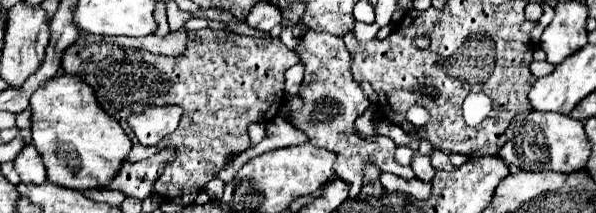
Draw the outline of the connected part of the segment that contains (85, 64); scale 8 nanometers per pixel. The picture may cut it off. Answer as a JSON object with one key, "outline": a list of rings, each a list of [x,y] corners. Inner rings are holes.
{"outline":[[[201,29],[189,33],[189,45],[179,57],[163,57],[151,55],[147,51],[131,51],[115,45],[85,45],[77,41],[63,55],[63,71],[69,75],[79,75],[93,89],[103,105],[103,109],[115,117],[125,133],[133,139],[127,125],[127,115],[137,107],[137,103],[145,101],[163,101],[167,105],[183,107],[183,121],[177,131],[171,135],[171,143],[177,149],[177,159],[171,161],[167,173],[159,177],[155,183],[155,195],[159,197],[179,197],[185,193],[197,193],[205,189],[205,185],[215,179],[215,173],[225,165],[227,155],[233,151],[245,151],[249,147],[247,127],[251,123],[267,123],[275,117],[279,105],[285,99],[285,71],[299,63],[299,57],[287,49],[279,37],[275,39],[257,39],[257,37],[241,37],[215,29]]]}

